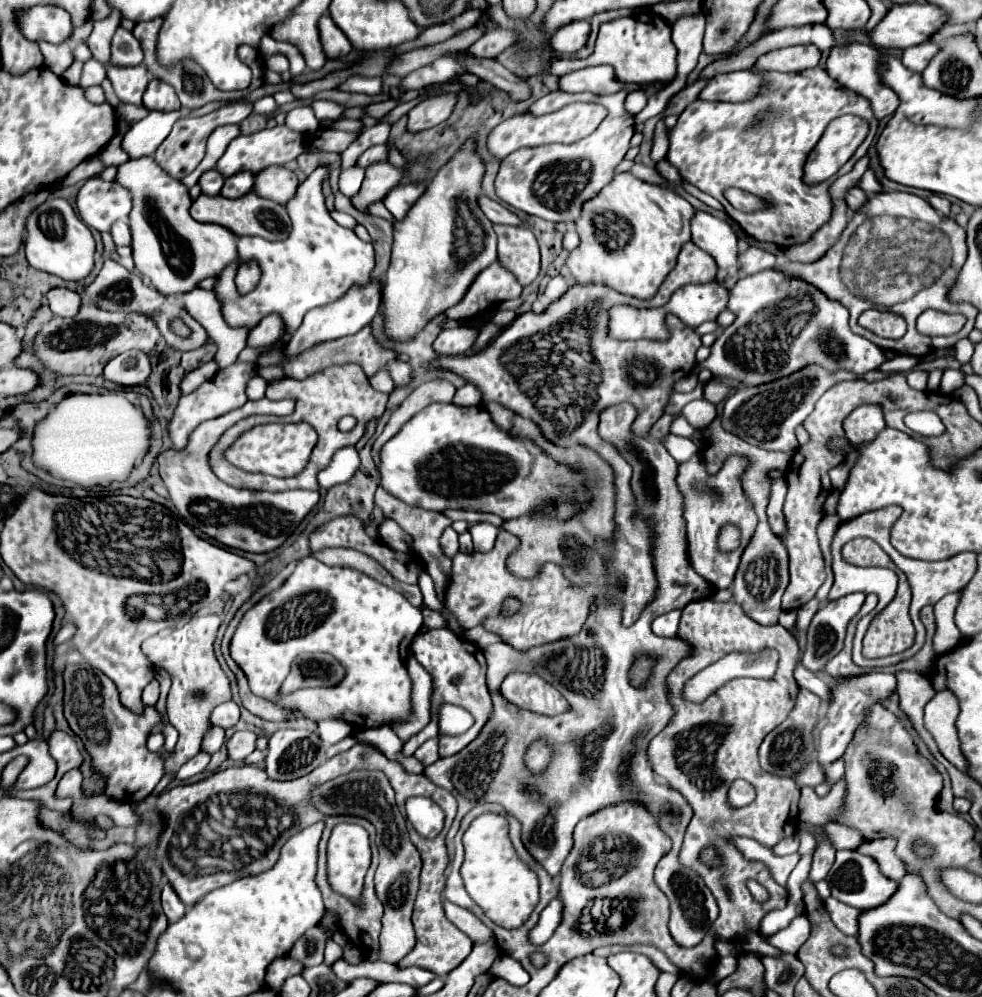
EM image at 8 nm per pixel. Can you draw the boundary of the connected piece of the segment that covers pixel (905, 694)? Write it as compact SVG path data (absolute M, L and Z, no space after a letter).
M898 671L896 673L896 693L900 697L900 709L908 715L908 719L912 721L912 727L918 731L920 739L926 743L926 747L930 749L930 753L936 757L940 751L932 739L932 735L924 729L922 725L922 711L924 705L934 697L934 689L928 677L920 675L920 673L910 673L910 671Z

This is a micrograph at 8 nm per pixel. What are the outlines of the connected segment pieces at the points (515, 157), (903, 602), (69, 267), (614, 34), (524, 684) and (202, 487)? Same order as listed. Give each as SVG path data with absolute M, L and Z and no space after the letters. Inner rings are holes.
M552 91L542 99L535 101L529 111L537 116L557 111L559 108L574 103L600 103L606 107L608 115L600 127L570 145L540 145L532 149L518 149L502 159L498 177L496 177L496 195L510 207L536 215L548 221L576 221L580 217L582 203L592 199L602 187L606 187L620 161L630 149L630 139L634 135L634 117L624 109L626 93L616 95L594 95L594 93L564 93Z
M890 560L886 565L898 573L898 591L886 609L882 609L870 623L864 637L864 657L884 657L908 649L914 643L914 625L908 615L910 585L906 575Z
M48 197L26 221L26 259L34 269L52 273L64 281L82 281L94 267L96 243L90 229L74 213L70 203L60 197Z
M652 11L634 13L600 25L594 53L586 59L558 59L552 63L552 73L562 77L578 69L594 65L612 65L616 77L626 83L650 83L650 81L672 81L676 77L676 47L670 35L670 23Z
M508 673L508 677L502 681L502 691L516 705L540 715L560 715L570 709L564 695L534 673Z
M258 399L258 401L246 401L240 409L234 409L232 413L226 413L224 417L216 417L212 421L204 421L204 425L198 425L192 431L192 437L188 439L188 445L180 451L168 449L162 451L156 457L158 473L170 493L170 501L174 503L174 509L178 511L180 519L206 533L208 537L216 539L218 543L248 551L248 553L270 553L278 549L302 523L302 519L314 509L318 503L318 491L282 491L282 493L264 493L264 491L250 491L250 489L236 489L220 479L210 471L208 467L208 451L218 441L218 437L236 421L240 421L246 415L254 413L266 413L266 415L290 415L294 411L294 401L282 399L282 401L270 401L270 399ZM210 499L216 501L222 507L210 507Z

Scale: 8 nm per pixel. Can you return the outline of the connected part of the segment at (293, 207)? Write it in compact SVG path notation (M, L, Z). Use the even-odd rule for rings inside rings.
M328 165L314 169L304 183L300 183L296 197L286 203L292 219L292 231L284 241L266 241L262 237L240 237L238 239L238 261L230 263L220 275L214 291L222 301L224 319L228 325L252 329L262 317L278 313L284 317L286 331L292 333L300 327L304 315L314 309L328 305L342 297L350 285L364 285L370 279L374 267L372 243L364 243L354 235L352 229L340 227L328 213L322 195L322 181L328 179ZM256 261L262 269L260 283L254 291L242 295L236 289L234 277L240 263Z

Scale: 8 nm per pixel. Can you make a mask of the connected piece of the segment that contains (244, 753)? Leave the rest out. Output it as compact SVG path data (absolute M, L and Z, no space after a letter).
M236 731L228 741L228 759L232 761L244 761L254 749L256 749L256 733L252 731Z

